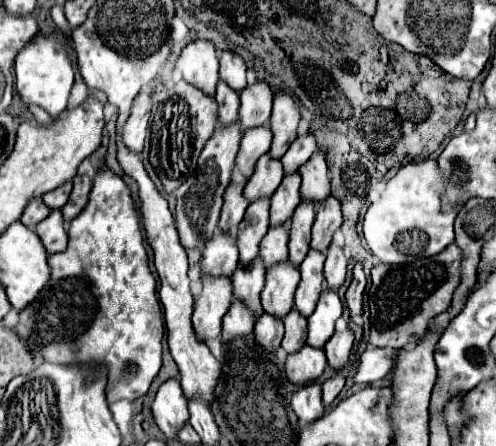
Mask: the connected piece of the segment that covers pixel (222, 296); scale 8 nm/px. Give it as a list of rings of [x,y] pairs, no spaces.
[[[202,275],[202,293],[194,301],[194,331],[206,341],[220,337],[222,317],[232,305],[232,281],[230,277],[206,277]]]

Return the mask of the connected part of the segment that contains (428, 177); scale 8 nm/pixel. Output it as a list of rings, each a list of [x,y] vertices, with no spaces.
[[[436,159],[408,163],[386,183],[382,197],[364,215],[364,237],[370,251],[388,265],[402,265],[406,257],[432,257],[454,243],[454,219],[464,201],[452,209],[442,209],[444,183]]]

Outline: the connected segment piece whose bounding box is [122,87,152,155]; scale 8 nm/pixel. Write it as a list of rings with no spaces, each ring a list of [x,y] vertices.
[[[146,87],[138,93],[138,97],[134,99],[134,105],[132,105],[132,113],[122,127],[122,141],[136,155],[142,153],[144,137],[146,137],[146,129],[148,129],[148,121],[150,121],[150,109],[152,109],[150,91],[152,91],[152,87]]]

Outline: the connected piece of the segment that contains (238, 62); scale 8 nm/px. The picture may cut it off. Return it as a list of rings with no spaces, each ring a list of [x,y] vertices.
[[[232,51],[220,53],[220,79],[226,81],[232,89],[240,91],[246,85],[246,65],[240,55]]]

